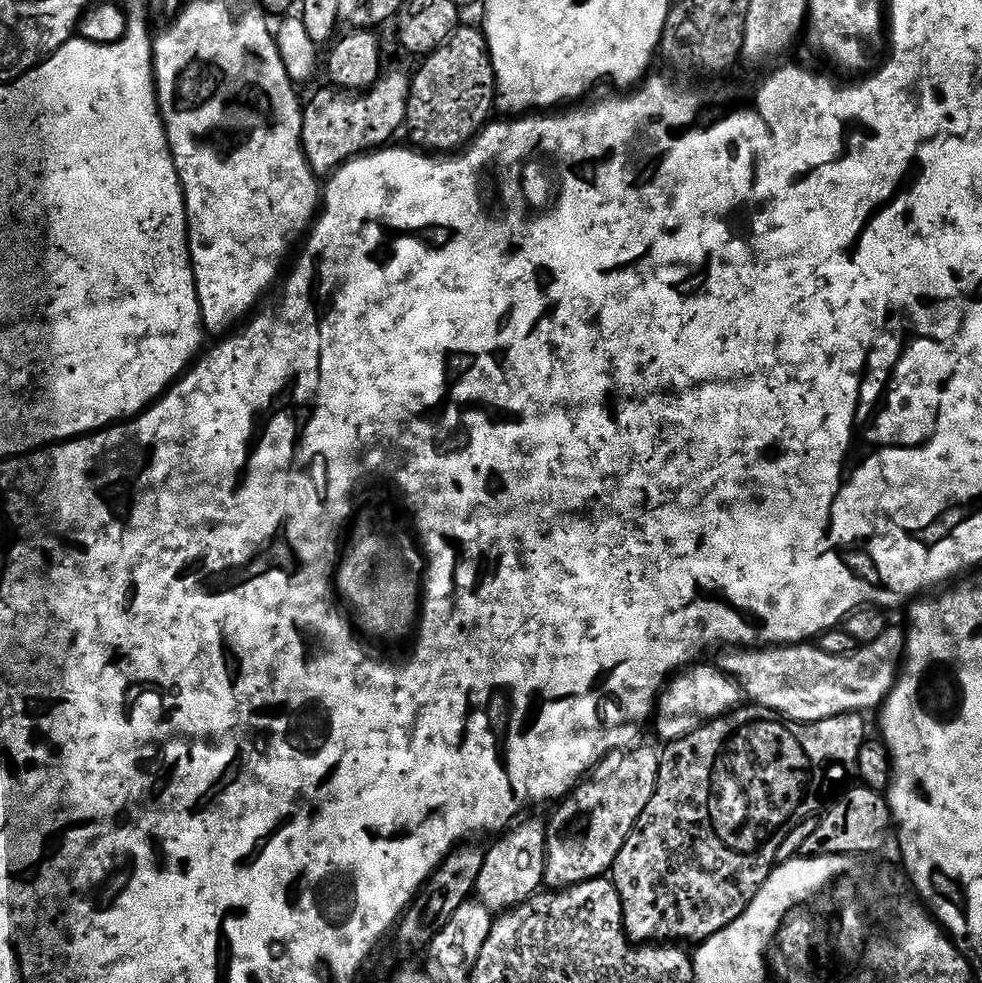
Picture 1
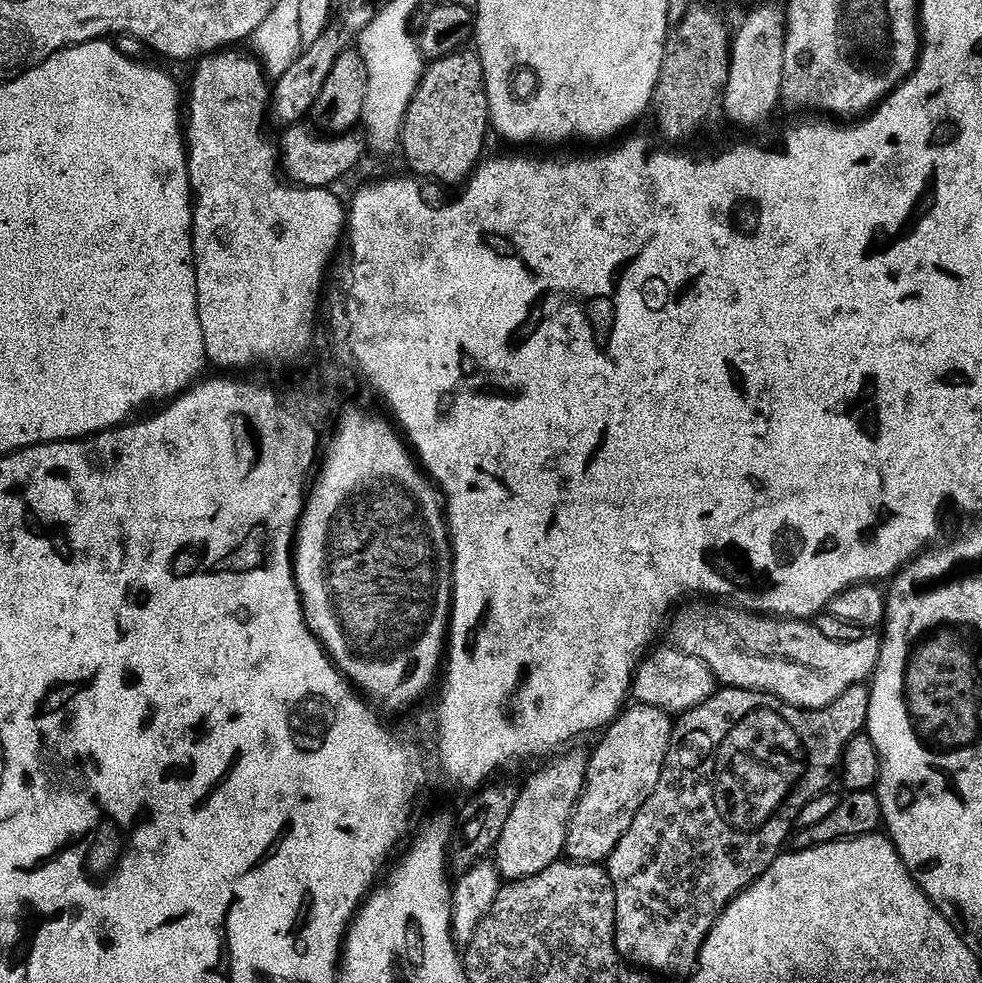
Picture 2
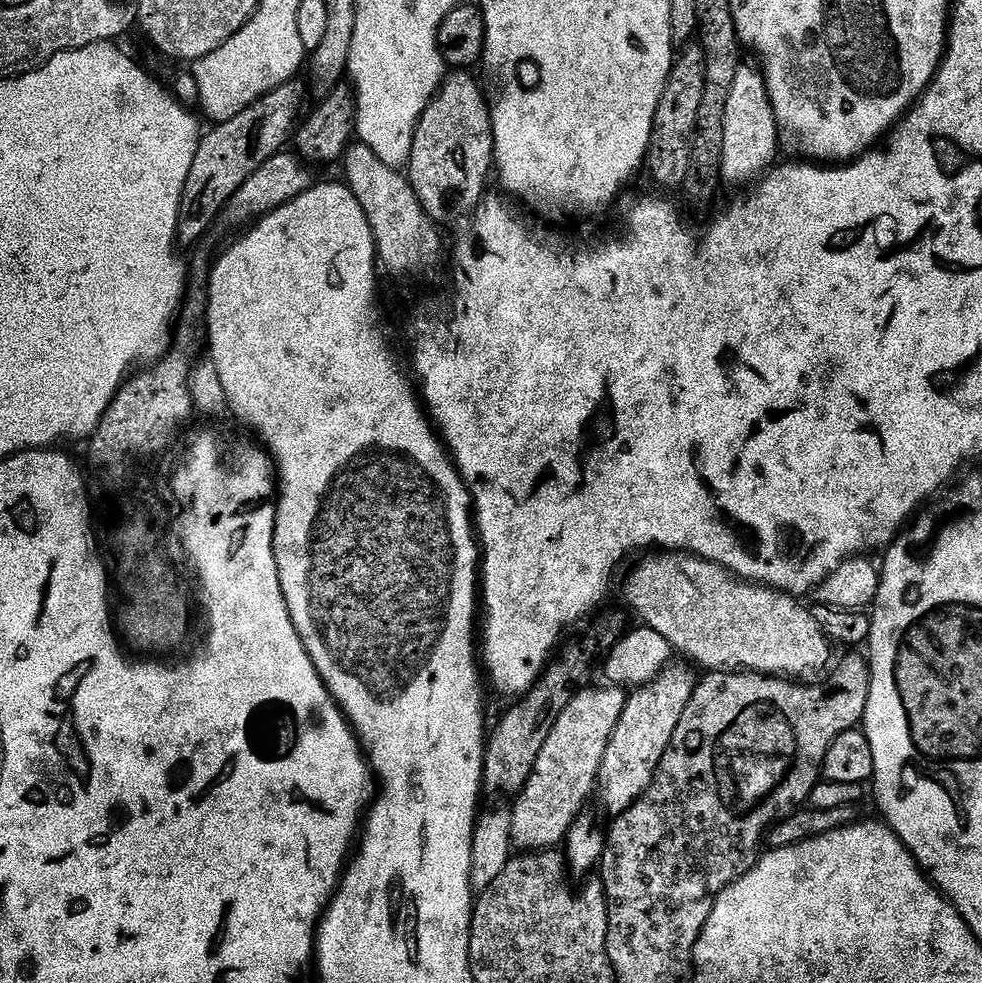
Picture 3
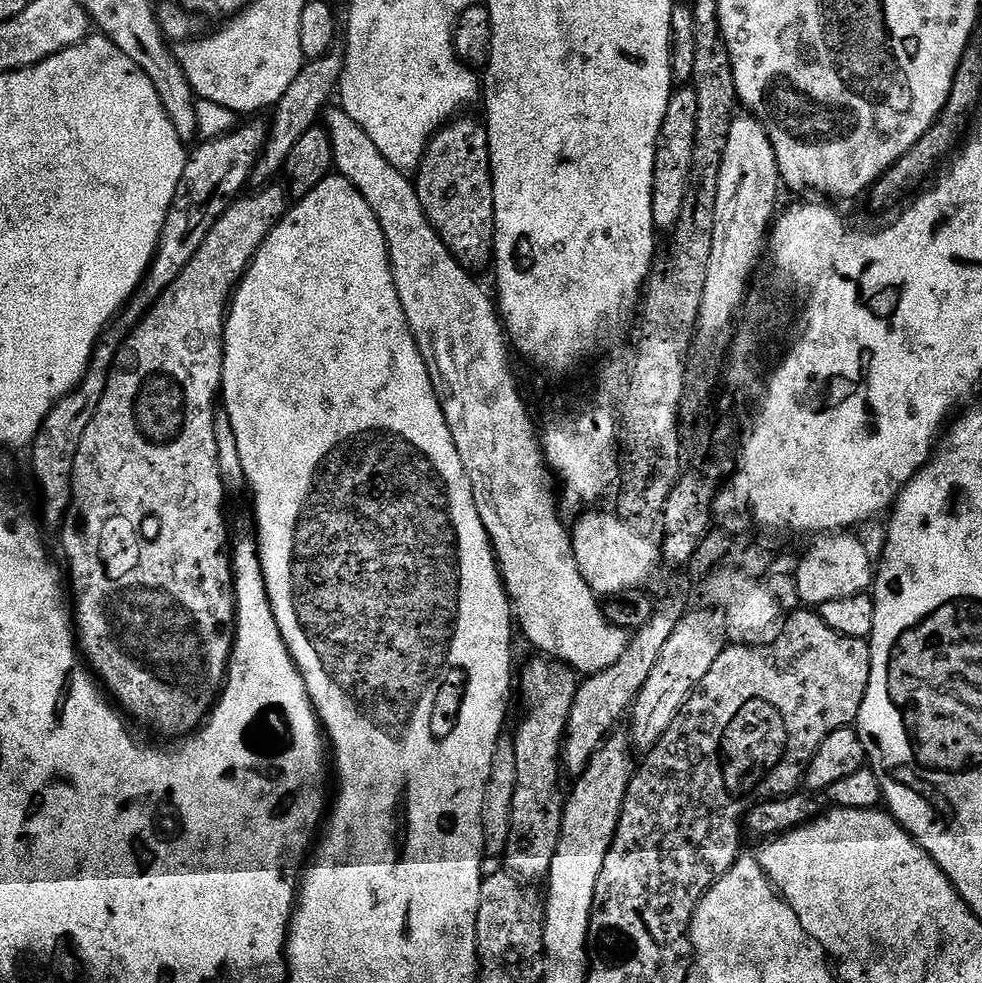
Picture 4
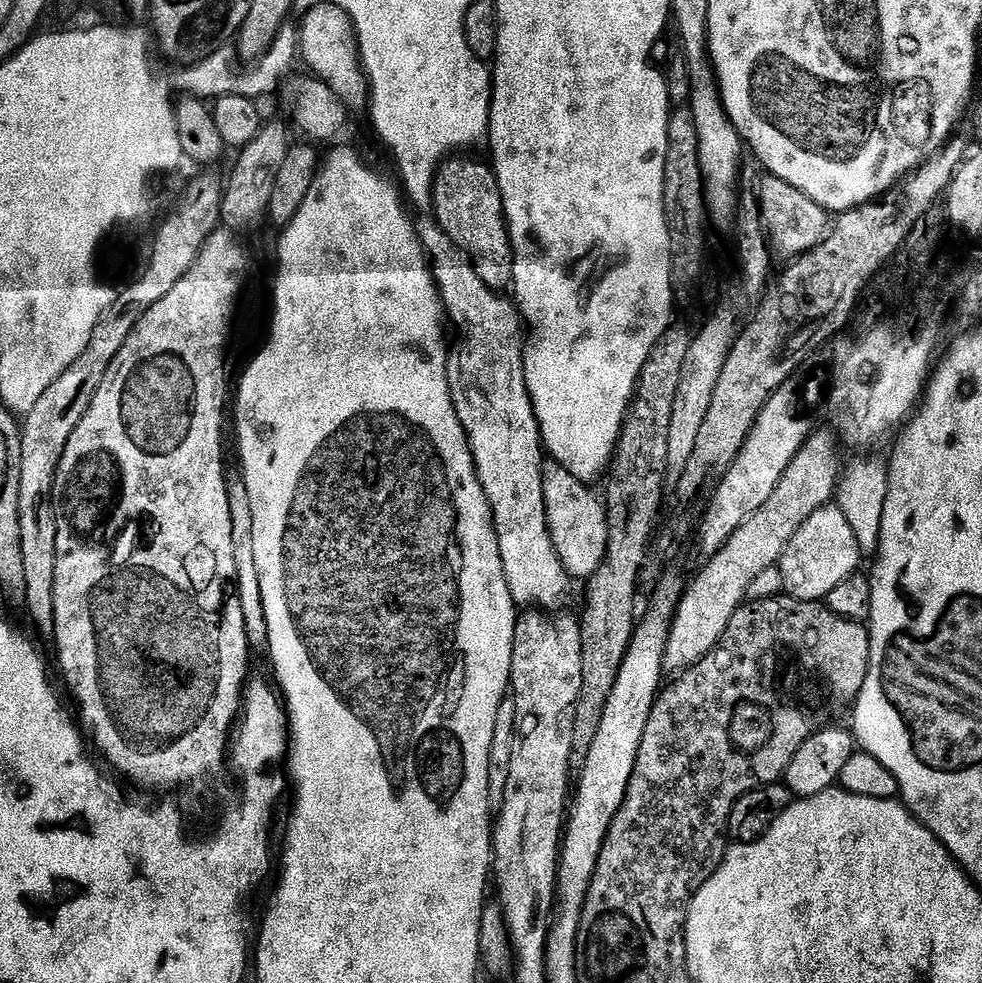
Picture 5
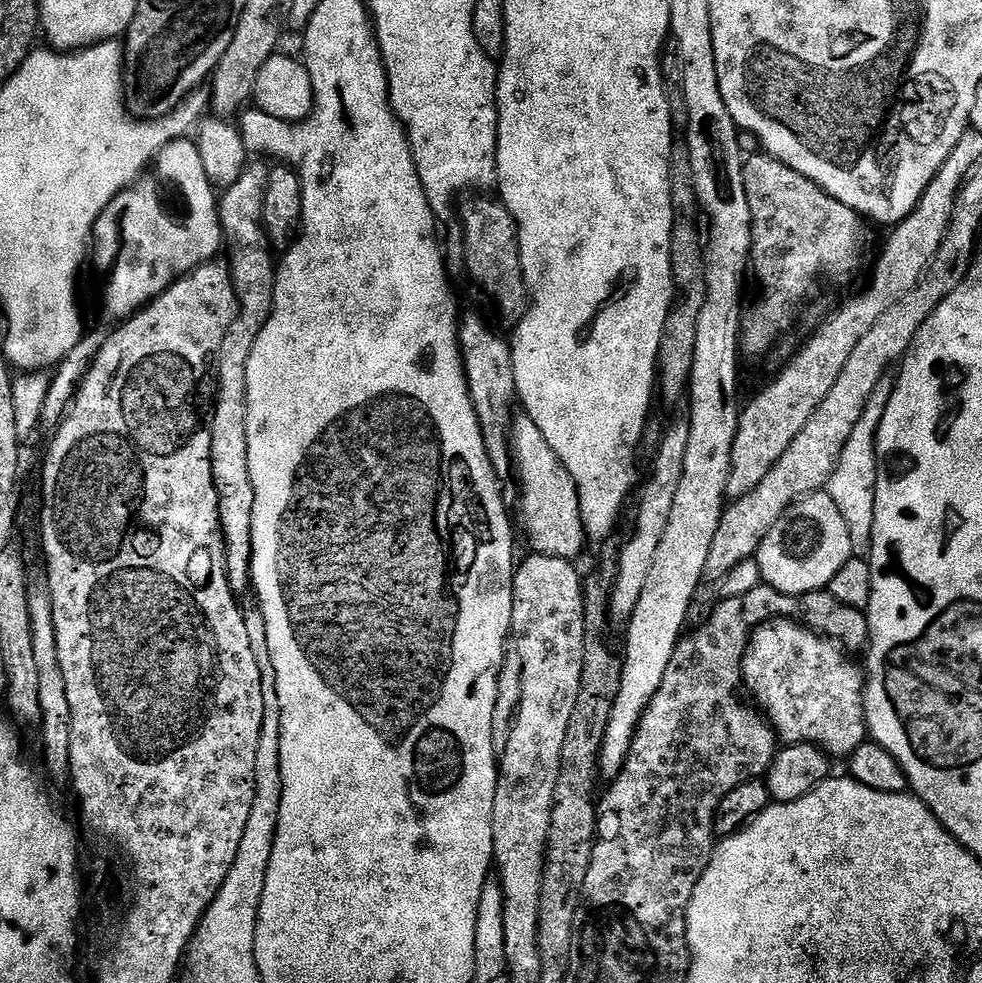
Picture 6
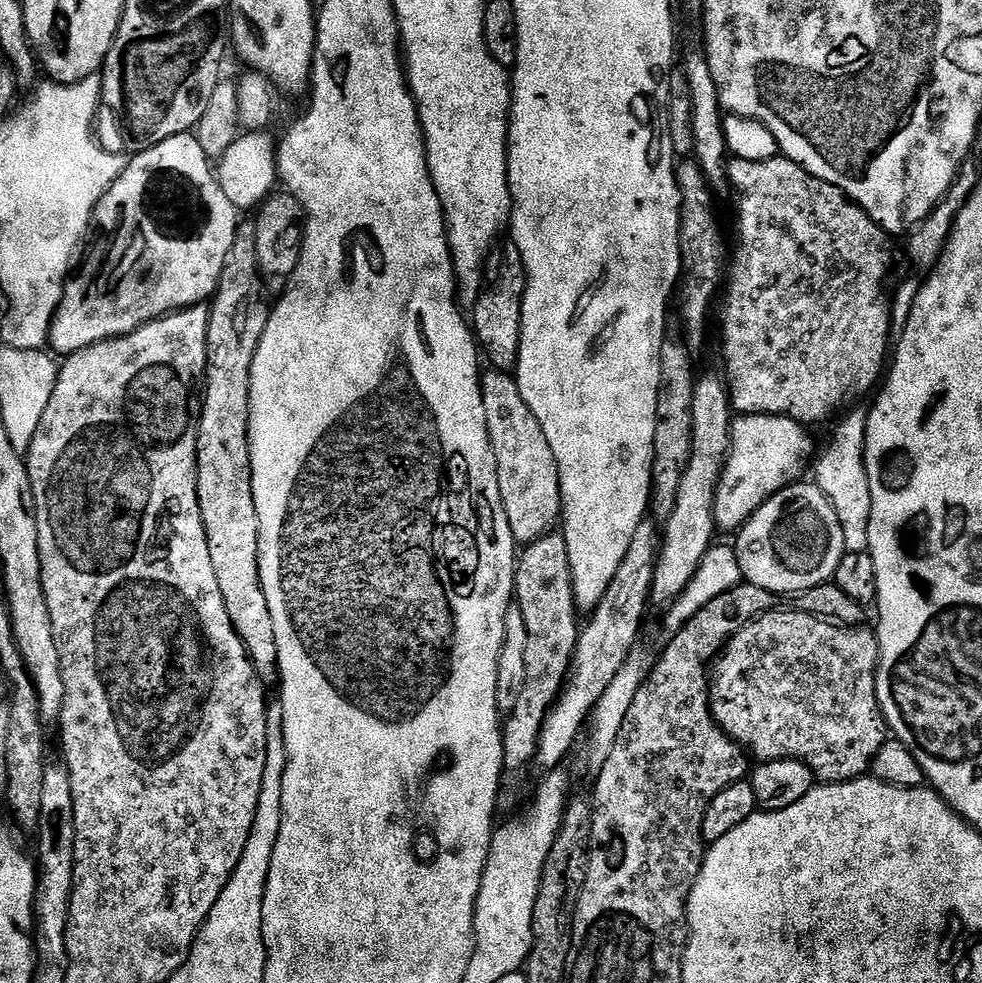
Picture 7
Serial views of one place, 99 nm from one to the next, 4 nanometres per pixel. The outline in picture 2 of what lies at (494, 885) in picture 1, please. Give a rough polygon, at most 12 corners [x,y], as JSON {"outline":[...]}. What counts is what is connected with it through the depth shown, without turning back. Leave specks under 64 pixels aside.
{"outline":[[568,750],[519,789],[494,849],[505,881],[565,855],[589,753]]}

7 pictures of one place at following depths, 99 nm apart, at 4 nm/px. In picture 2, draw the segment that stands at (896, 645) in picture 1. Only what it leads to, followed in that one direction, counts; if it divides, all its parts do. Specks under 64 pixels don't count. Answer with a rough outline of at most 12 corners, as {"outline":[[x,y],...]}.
{"outline":[[689,603],[671,643],[725,688],[830,706],[876,674],[879,635]]}

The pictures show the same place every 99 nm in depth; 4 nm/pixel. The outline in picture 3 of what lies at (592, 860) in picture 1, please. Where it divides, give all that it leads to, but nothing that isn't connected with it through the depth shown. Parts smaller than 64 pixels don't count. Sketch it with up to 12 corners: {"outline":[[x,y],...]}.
{"outline":[[675,664],[629,695],[598,777],[609,817],[647,790],[698,676]]}

